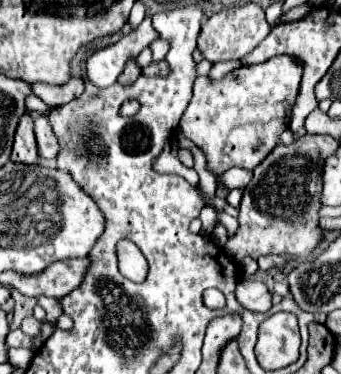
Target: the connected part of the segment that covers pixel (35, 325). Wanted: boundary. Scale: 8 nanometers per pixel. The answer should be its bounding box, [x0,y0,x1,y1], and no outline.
[20,316,42,336]

